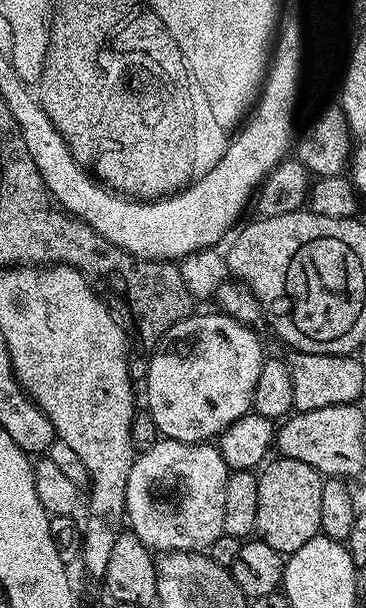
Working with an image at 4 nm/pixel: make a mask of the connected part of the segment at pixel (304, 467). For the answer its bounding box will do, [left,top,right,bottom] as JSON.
[255,457,324,555]

